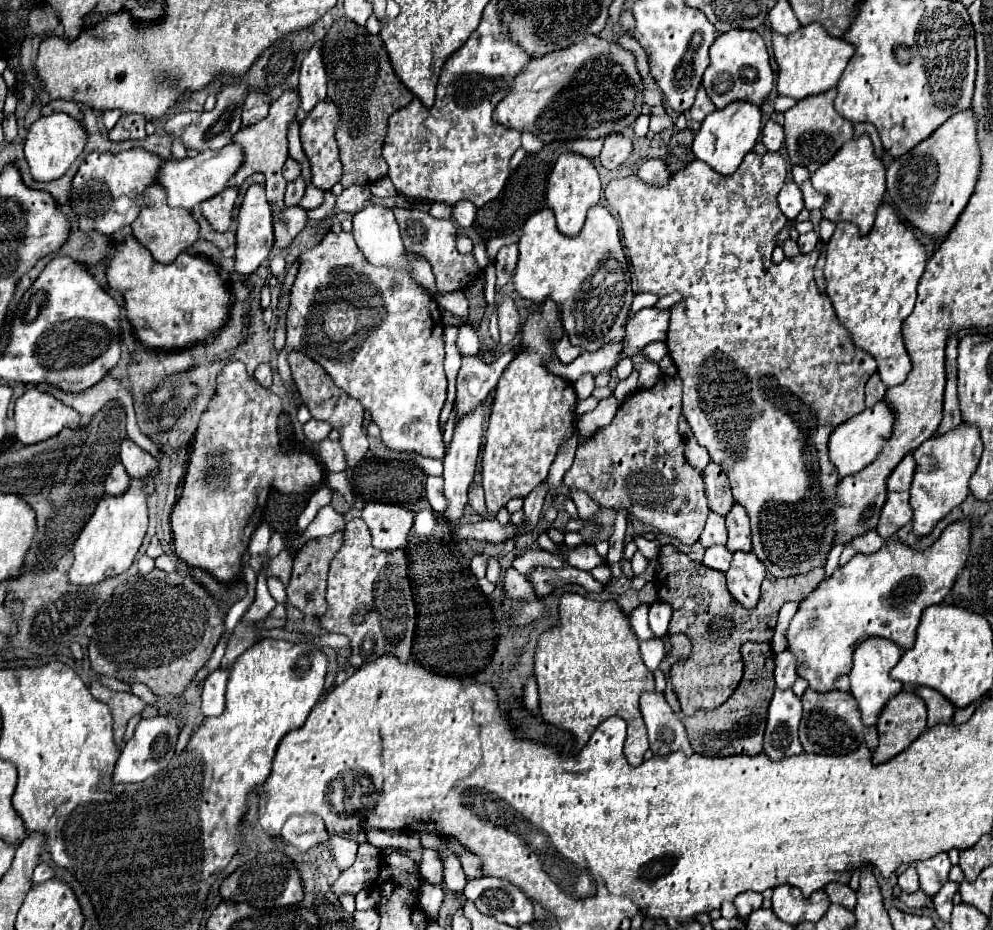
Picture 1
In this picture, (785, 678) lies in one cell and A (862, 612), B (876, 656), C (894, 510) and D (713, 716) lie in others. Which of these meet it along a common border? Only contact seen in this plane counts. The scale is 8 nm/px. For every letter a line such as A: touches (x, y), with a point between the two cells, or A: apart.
A: touches (794, 661)
B: apart
C: apart
D: touches (773, 671)

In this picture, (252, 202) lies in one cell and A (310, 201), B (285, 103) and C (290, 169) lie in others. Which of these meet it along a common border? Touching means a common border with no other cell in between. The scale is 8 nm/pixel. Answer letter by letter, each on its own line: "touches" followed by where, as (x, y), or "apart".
A: apart
B: touches (267, 197)
C: apart

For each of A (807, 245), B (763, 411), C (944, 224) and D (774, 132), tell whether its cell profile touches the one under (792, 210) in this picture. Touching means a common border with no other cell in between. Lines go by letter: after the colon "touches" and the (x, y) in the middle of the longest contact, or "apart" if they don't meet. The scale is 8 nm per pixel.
A: apart
B: touches (778, 204)
C: apart
D: apart

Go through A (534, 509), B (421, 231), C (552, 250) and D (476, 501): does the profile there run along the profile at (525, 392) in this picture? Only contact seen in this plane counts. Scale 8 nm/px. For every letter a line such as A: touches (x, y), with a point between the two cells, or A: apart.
A: touches (535, 487)
B: apart
C: touches (557, 311)
D: touches (484, 499)

